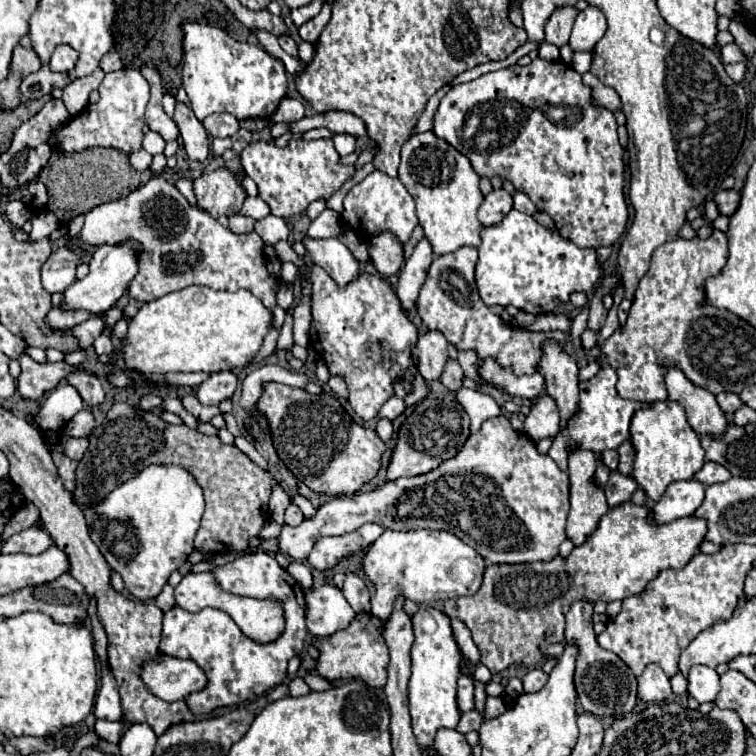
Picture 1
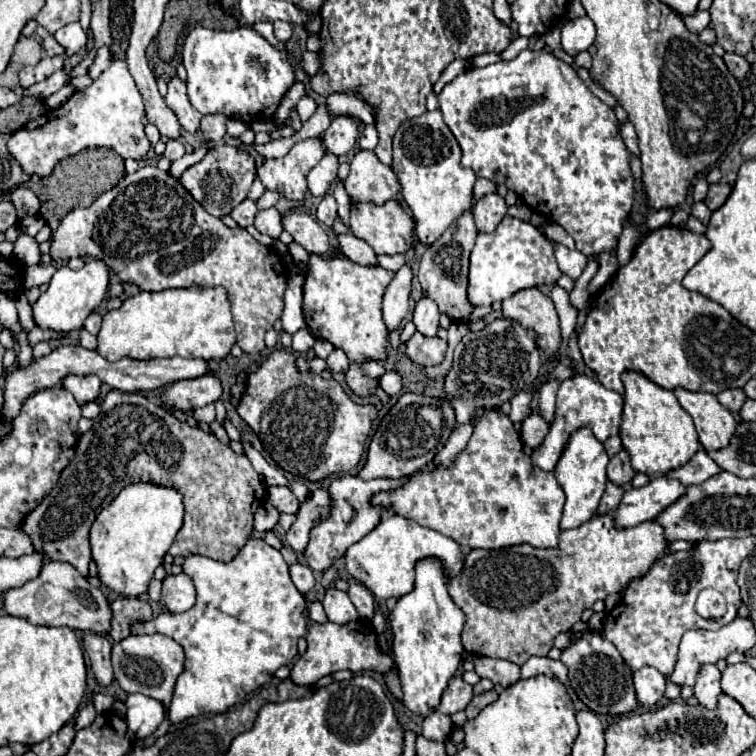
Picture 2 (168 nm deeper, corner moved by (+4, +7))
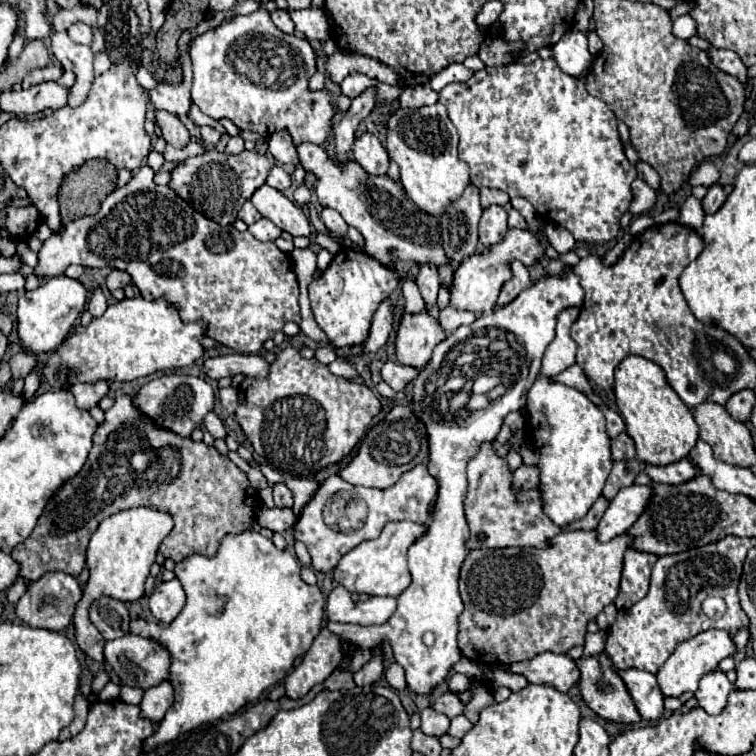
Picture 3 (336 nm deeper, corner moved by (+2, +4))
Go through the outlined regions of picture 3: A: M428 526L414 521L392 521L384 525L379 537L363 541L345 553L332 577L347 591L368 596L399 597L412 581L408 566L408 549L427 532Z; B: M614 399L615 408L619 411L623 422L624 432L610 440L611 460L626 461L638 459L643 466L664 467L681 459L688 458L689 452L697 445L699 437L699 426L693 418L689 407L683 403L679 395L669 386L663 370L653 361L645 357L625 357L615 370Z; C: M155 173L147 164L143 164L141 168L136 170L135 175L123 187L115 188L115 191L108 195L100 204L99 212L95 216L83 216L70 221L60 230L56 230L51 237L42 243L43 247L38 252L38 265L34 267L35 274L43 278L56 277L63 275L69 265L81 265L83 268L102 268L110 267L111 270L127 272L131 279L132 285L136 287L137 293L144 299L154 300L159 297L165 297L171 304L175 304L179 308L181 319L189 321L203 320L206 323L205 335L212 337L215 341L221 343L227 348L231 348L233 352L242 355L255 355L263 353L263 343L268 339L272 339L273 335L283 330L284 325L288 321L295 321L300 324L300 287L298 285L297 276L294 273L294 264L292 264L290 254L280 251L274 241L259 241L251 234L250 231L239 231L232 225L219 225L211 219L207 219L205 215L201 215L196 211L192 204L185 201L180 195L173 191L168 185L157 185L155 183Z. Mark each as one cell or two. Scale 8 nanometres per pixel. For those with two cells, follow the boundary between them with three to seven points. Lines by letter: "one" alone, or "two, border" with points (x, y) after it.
A: one
B: two, border (624, 432), (633, 442), (636, 457)
C: one

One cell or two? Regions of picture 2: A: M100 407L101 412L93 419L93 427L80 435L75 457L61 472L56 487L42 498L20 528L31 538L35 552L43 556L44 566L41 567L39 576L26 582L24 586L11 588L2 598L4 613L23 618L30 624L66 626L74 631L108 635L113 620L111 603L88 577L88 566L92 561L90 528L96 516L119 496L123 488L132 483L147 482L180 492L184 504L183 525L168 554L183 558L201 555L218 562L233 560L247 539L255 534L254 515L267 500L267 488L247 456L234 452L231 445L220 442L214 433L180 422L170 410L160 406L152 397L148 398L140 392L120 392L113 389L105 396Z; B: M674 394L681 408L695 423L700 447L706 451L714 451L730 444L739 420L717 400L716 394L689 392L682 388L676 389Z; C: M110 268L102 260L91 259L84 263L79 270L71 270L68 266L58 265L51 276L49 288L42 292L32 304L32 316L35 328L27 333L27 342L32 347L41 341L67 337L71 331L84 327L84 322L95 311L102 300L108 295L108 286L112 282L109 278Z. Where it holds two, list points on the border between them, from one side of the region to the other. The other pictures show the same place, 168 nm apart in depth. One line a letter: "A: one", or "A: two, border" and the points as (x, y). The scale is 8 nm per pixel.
A: two, border (44, 563), (46, 561), (63, 560), (87, 577)
B: one
C: two, border (36, 325), (43, 329), (62, 331), (66, 334)

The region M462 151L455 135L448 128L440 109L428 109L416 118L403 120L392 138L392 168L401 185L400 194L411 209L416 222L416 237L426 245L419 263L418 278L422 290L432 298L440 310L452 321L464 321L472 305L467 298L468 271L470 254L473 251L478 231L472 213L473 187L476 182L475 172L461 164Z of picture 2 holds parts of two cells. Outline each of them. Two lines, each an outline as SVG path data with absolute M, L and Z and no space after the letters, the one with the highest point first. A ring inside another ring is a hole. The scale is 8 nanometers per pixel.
M428 109L416 118L403 120L392 138L392 168L401 185L400 194L411 209L416 222L416 237L421 244L433 244L454 223L454 220L463 215L464 211L474 206L473 187L476 182L475 172L461 164L462 151L455 139L455 135L448 128L440 109Z
M472 209L464 211L440 238L426 245L427 250L421 256L418 278L422 290L437 303L440 313L449 316L452 321L464 321L472 310L467 298L467 285L470 254L477 235Z

